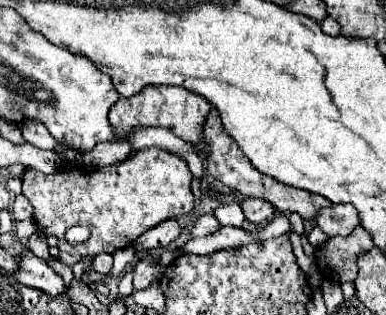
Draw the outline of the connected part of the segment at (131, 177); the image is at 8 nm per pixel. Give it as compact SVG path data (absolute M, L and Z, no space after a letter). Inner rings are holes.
M150 147L136 151L120 165L110 165L96 171L64 167L62 173L44 175L28 169L24 175L22 193L34 205L34 221L38 229L58 239L60 261L72 267L84 257L114 253L116 249L132 245L142 233L166 219L188 215L194 207L190 183L192 173L184 159ZM74 225L84 225L92 231L90 239L78 247L64 241L66 229Z

